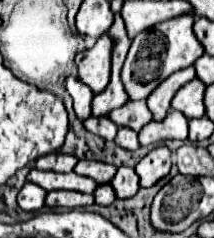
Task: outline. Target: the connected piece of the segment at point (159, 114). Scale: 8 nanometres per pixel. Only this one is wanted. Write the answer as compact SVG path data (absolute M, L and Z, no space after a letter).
M187 67L187 69L181 69L181 71L173 73L173 75L169 75L163 83L159 83L159 85L153 89L151 97L147 97L147 105L149 105L155 121L161 121L161 119L167 115L167 111L169 111L169 107L171 107L173 95L175 95L187 81L191 81L193 77L195 77L195 67Z

